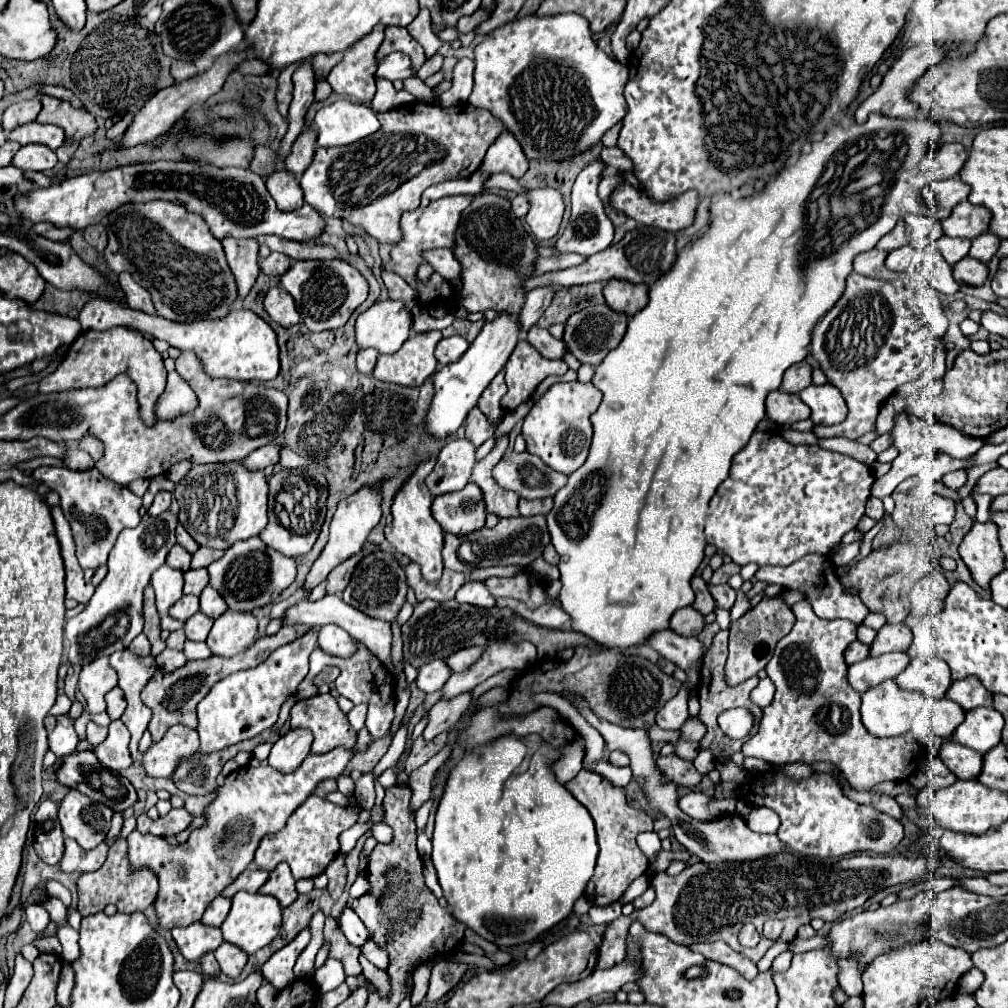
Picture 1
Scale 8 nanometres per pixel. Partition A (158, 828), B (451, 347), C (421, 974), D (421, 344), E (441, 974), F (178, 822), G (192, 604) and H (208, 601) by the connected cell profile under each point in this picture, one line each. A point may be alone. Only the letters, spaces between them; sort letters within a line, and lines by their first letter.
A F
B
C
D
E
G
H

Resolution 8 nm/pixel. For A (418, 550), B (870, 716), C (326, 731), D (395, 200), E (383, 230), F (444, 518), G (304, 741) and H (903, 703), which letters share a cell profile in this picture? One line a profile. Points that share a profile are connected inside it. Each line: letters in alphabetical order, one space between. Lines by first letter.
A
B H
C
D E
F
G

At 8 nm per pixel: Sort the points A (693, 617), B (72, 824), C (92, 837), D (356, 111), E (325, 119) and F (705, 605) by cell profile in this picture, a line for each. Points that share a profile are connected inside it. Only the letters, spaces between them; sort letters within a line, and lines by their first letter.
A
B C
D E
F

